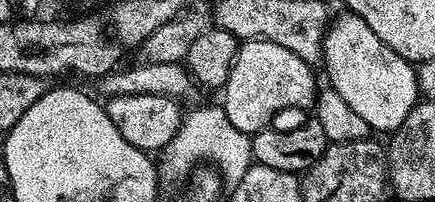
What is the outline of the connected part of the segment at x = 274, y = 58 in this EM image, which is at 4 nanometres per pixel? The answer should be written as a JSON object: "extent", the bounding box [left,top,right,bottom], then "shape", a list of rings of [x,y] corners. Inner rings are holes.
{"extent":[221,40,317,136],"shape":[[[247,40],[240,45],[237,56],[233,60],[233,68],[229,68],[229,80],[221,91],[221,105],[225,116],[229,116],[233,128],[254,136],[261,130],[266,130],[282,110],[307,110],[315,105],[317,85],[312,63],[301,60],[289,48],[281,48],[281,44],[269,44],[269,40]]]}

